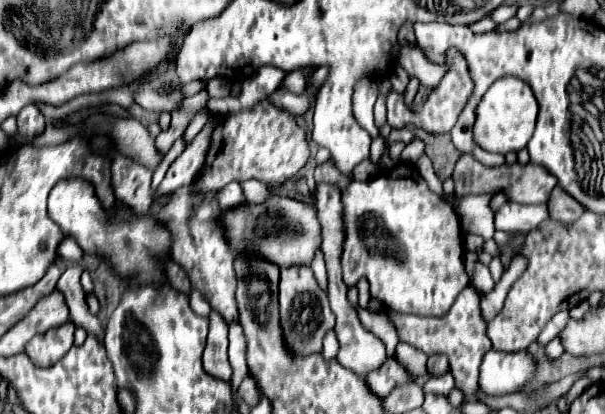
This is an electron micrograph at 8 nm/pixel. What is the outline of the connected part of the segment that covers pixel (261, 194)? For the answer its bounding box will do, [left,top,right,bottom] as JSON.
[243,182,269,204]

